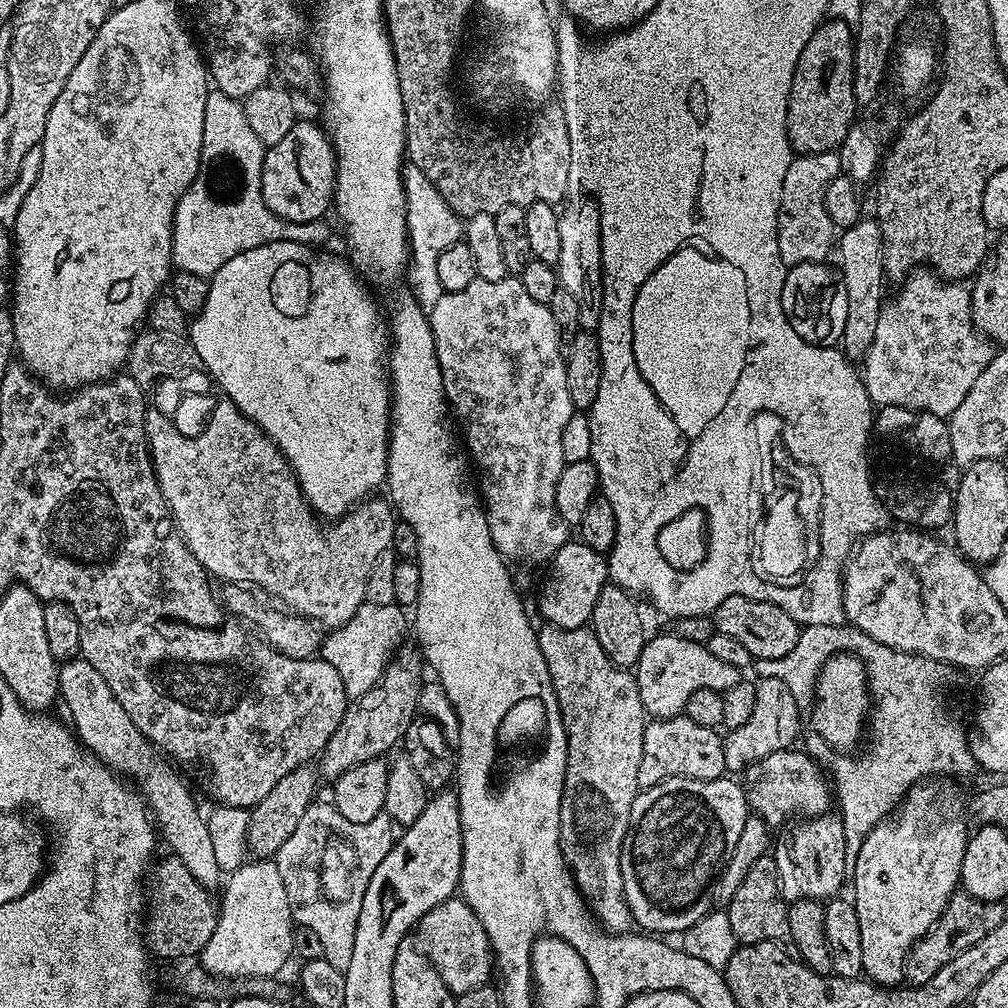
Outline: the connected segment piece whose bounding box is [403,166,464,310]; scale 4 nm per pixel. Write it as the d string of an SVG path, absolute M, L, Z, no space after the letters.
M411 166L403 169L404 197L408 211L408 243L410 245L410 259L406 269L406 281L412 289L411 295L420 303L421 308L431 310L438 298L445 292L442 282L438 282L438 257L450 246L461 243L464 234L462 218L438 194L434 182L422 174L422 170Z

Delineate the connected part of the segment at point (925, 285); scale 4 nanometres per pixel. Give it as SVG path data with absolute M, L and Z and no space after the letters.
M924 266L904 277L896 297L880 309L874 342L862 361L862 379L873 405L898 406L945 418L962 406L962 398L994 355L993 341L974 326L972 293L964 286L945 282Z

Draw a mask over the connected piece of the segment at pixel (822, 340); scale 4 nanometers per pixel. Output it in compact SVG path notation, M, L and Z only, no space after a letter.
M827 263L819 264L794 264L785 271L784 285L782 286L782 310L794 326L794 330L803 340L811 344L821 344L824 348L839 345L844 339L846 326L846 286L840 279L835 267L827 268Z

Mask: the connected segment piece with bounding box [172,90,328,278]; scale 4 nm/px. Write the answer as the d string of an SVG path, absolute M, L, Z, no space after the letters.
M218 90L209 91L202 126L200 172L176 203L172 223L172 263L181 272L212 277L230 258L254 246L285 240L324 246L328 240L327 223L290 222L278 218L262 202L262 162L266 145L246 122L243 103Z

